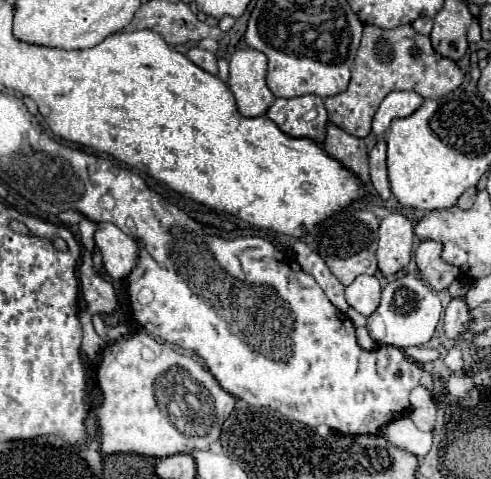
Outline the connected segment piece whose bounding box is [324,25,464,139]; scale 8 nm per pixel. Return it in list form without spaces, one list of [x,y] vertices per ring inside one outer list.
[[[374,25],[364,27],[362,43],[352,67],[352,79],[344,93],[328,97],[324,101],[328,117],[334,125],[354,137],[368,137],[372,131],[372,117],[390,91],[416,91],[424,99],[438,99],[452,93],[464,81],[464,73],[456,61],[438,55],[432,49],[430,37],[420,35],[412,25],[400,25],[396,29],[380,29]]]

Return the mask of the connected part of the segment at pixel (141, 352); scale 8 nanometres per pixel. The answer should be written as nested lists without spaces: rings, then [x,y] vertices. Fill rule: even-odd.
[[[140,331],[128,339],[122,339],[122,341],[116,341],[116,343],[110,343],[106,345],[106,349],[102,351],[102,357],[100,357],[100,363],[98,363],[98,369],[96,369],[96,379],[98,379],[98,387],[102,391],[102,401],[100,405],[96,407],[96,421],[98,421],[98,439],[100,439],[100,453],[102,455],[112,455],[112,453],[136,453],[136,455],[146,455],[146,457],[170,457],[170,455],[176,455],[176,453],[190,453],[194,449],[208,449],[210,443],[218,441],[220,437],[220,429],[222,429],[222,423],[224,419],[230,415],[230,411],[234,409],[234,401],[236,397],[226,393],[218,381],[214,379],[214,375],[204,367],[200,365],[198,361],[194,361],[192,357],[188,355],[180,355],[176,353],[170,345],[162,343],[160,339],[148,335],[146,331]]]

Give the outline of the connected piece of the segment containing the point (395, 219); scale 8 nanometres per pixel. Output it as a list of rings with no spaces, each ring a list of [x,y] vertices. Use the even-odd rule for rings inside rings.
[[[392,213],[382,219],[380,223],[380,239],[378,239],[378,269],[384,275],[394,275],[404,269],[410,261],[412,251],[412,221],[404,215]]]

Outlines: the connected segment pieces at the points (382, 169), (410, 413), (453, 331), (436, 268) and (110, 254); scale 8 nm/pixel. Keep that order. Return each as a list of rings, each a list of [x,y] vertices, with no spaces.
[[[380,139],[374,149],[370,151],[370,181],[380,199],[388,199],[390,193],[390,183],[388,183],[388,173],[386,173],[386,141]]]
[[[418,385],[410,391],[408,401],[410,401],[410,409],[406,409],[404,415],[410,417],[420,431],[434,431],[436,403],[434,403],[432,395],[424,387]]]
[[[462,297],[452,299],[446,313],[444,313],[444,331],[450,339],[460,339],[470,323],[470,313]]]
[[[422,241],[414,253],[416,267],[420,277],[438,293],[450,287],[450,283],[460,275],[456,267],[444,263],[440,259],[440,243],[436,241]]]
[[[98,223],[94,243],[102,253],[102,263],[110,279],[124,279],[136,263],[138,245],[114,223]]]

